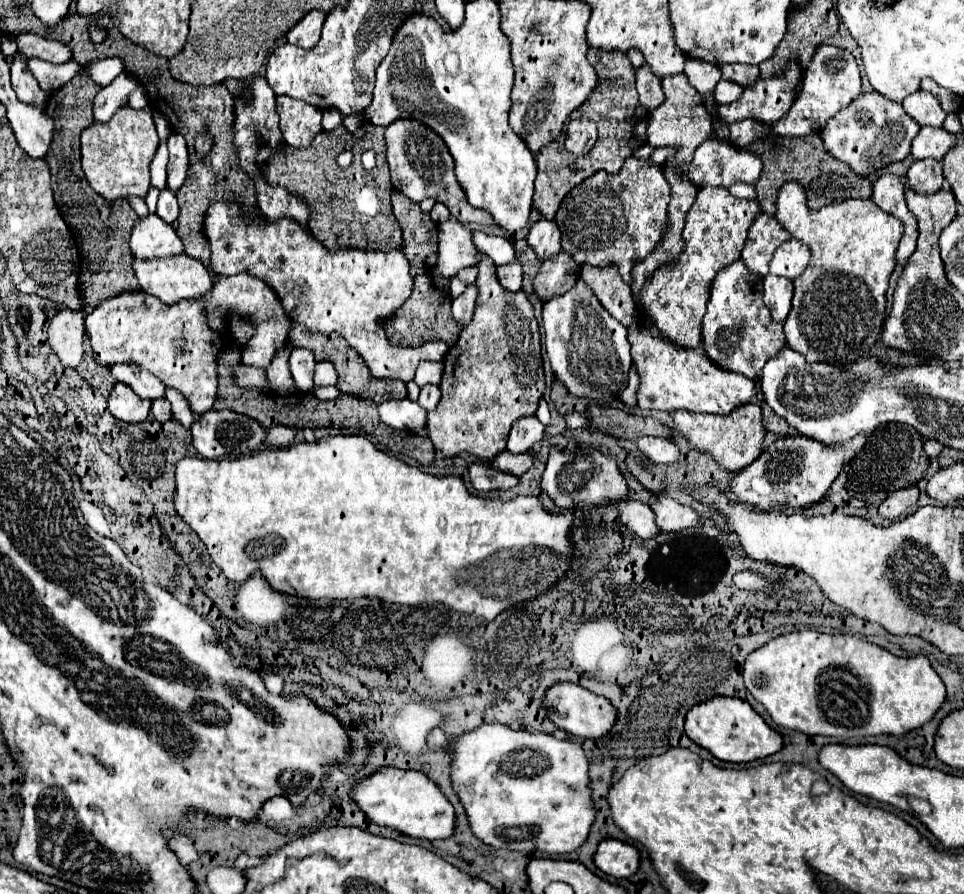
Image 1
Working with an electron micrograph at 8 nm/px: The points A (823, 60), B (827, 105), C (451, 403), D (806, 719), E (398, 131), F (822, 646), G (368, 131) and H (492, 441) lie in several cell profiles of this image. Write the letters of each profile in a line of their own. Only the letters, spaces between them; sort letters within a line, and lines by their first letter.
A B
C H
D F
E
G

